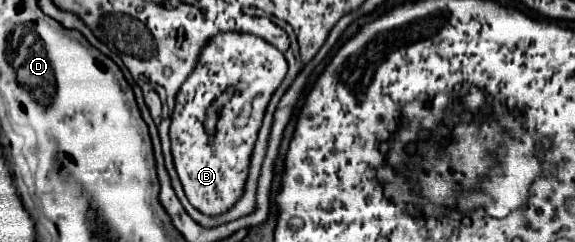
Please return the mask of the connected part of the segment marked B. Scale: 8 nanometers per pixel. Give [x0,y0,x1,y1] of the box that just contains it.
[170,33,286,215]

